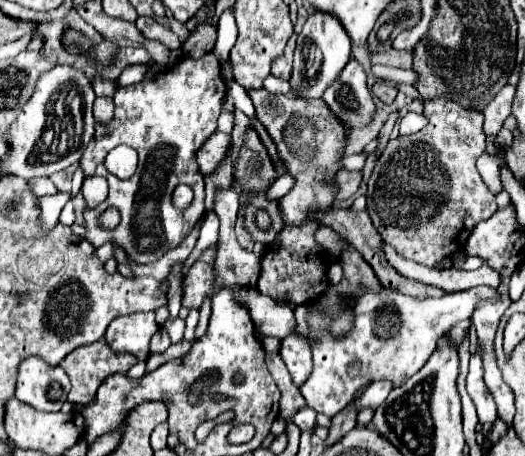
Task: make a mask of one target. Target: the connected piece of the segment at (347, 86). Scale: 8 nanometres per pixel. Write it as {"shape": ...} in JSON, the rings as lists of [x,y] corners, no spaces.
{"shape":[[[350,59],[340,79],[336,79],[336,83],[328,87],[328,93],[324,93],[324,103],[340,119],[346,131],[372,123],[376,105],[366,87],[366,73],[358,61]]]}

